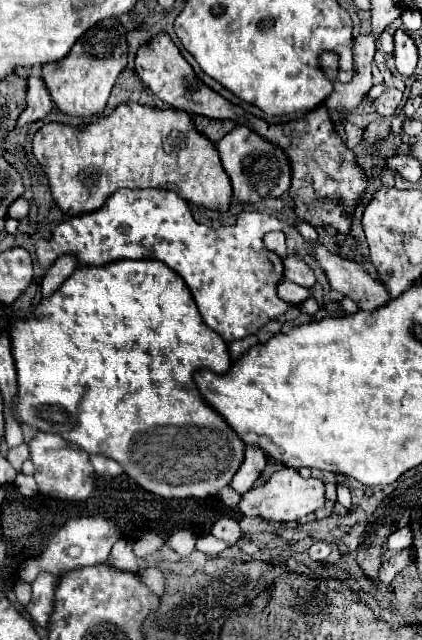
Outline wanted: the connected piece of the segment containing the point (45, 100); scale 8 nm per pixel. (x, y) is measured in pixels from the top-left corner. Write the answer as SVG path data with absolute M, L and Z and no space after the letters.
M27 78L27 108L23 110L23 114L19 116L17 126L25 126L37 120L43 120L53 108L51 102L51 94L45 86L45 82L41 78Z

